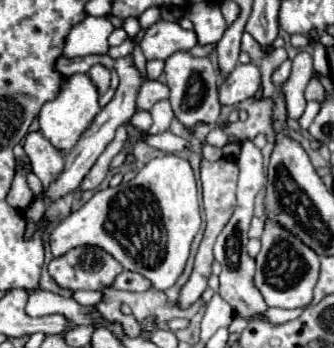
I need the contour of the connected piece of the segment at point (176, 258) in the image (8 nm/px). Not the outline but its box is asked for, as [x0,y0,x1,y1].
[50,154,200,290]

